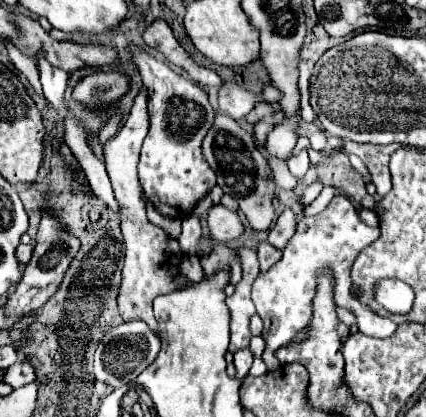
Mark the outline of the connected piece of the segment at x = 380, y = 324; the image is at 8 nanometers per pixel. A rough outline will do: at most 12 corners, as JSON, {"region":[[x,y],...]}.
{"region":[[371,314],[357,318],[359,330],[373,338],[395,332],[393,320]]}

